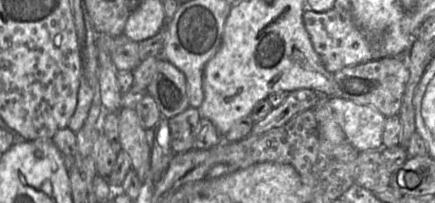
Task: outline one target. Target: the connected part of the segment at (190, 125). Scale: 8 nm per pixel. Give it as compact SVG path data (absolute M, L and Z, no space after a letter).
M189 106L185 111L168 120L170 145L174 153L194 149L193 140L200 118L198 108Z

